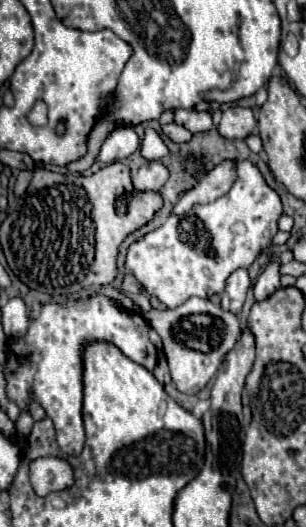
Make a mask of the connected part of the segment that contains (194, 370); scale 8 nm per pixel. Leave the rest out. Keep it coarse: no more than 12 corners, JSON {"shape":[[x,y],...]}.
{"shape":[[197,296],[151,310],[173,384],[199,394],[241,336]]}

